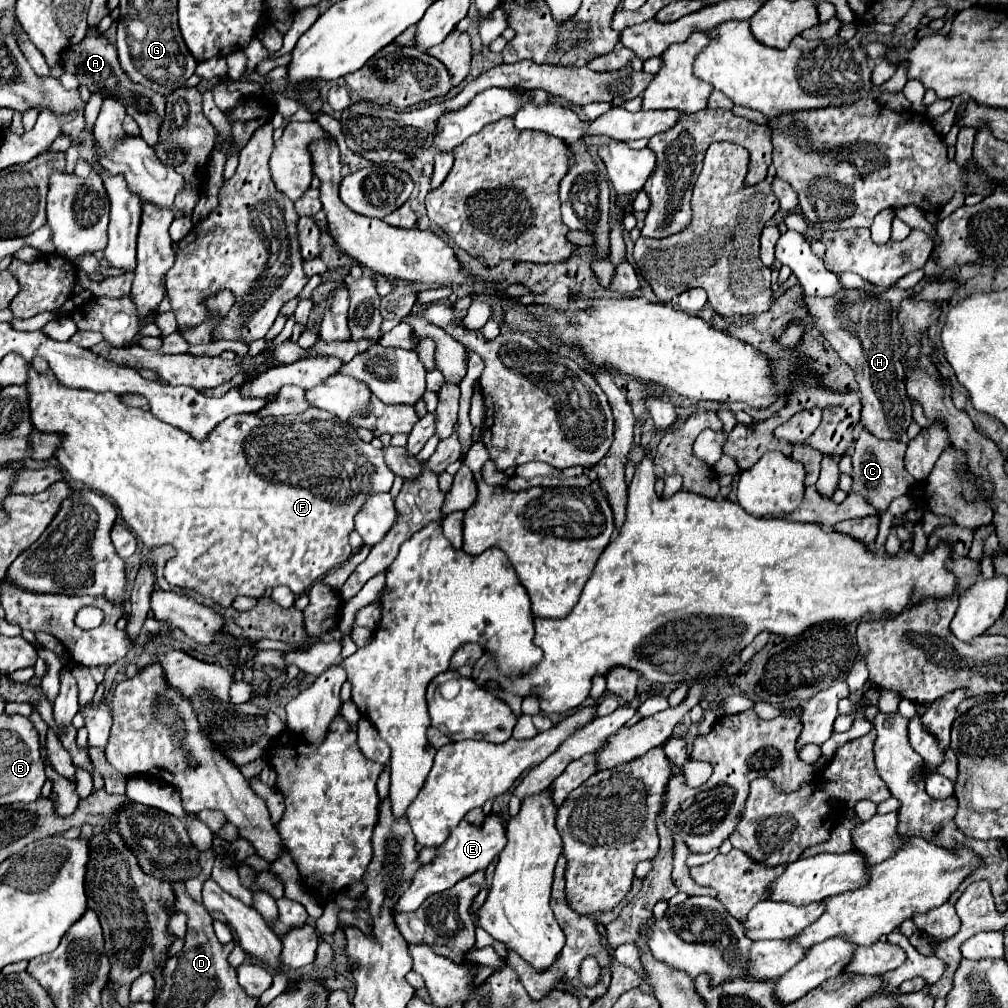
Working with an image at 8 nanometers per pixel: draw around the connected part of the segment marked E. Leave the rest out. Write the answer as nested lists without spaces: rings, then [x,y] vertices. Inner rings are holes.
[[[490,812],[486,816],[486,820],[482,822],[482,826],[472,826],[470,822],[462,820],[458,824],[458,828],[452,830],[450,838],[438,848],[436,858],[430,864],[424,864],[416,872],[416,876],[412,878],[412,886],[402,894],[402,898],[400,898],[400,902],[396,904],[394,910],[400,910],[400,912],[418,910],[420,904],[428,896],[452,888],[456,882],[460,882],[462,878],[472,876],[478,870],[486,870],[492,864],[492,860],[498,858],[500,850],[504,850],[506,844],[508,844],[508,838],[506,838],[506,816],[502,812]]]

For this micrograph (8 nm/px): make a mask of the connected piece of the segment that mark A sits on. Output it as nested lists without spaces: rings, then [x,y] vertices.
[[[90,26],[88,34],[84,36],[84,42],[78,42],[78,46],[64,50],[64,58],[60,58],[60,68],[62,68],[62,72],[72,72],[74,76],[78,76],[78,82],[82,86],[86,86],[90,92],[98,92],[98,94],[102,94],[102,98],[120,98],[120,102],[124,102],[124,106],[126,106],[126,114],[130,114],[138,122],[140,136],[150,146],[156,144],[158,126],[164,118],[166,98],[146,86],[134,84],[128,78],[128,74],[124,74],[120,62],[118,62],[116,46],[98,28]]]

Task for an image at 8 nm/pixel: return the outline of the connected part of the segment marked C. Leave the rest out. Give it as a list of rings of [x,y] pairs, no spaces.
[[[862,428],[860,436],[854,442],[854,450],[852,450],[852,490],[850,494],[860,494],[878,512],[886,512],[890,502],[894,498],[905,495],[908,488],[916,482],[902,464],[904,450],[906,450],[906,442],[880,440]]]

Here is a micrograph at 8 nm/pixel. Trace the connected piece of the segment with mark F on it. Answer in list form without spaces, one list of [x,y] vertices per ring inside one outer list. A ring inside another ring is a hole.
[[[32,368],[28,372],[28,382],[26,388],[30,392],[30,416],[32,424],[40,432],[58,432],[64,434],[64,442],[60,450],[54,454],[60,466],[70,474],[74,482],[86,484],[90,490],[100,492],[102,496],[114,500],[118,506],[122,518],[126,524],[136,532],[138,540],[146,546],[160,546],[160,544],[172,544],[176,550],[176,556],[169,560],[164,567],[164,576],[170,586],[178,588],[188,588],[196,590],[198,594],[212,598],[223,608],[228,608],[234,602],[236,596],[262,596],[266,588],[276,588],[276,586],[288,586],[296,596],[304,594],[308,586],[314,582],[322,580],[330,570],[346,562],[352,554],[348,536],[354,530],[354,516],[360,512],[360,506],[372,496],[380,492],[390,492],[394,474],[390,468],[384,464],[382,450],[374,448],[372,444],[364,442],[358,438],[356,428],[352,428],[348,422],[336,418],[334,414],[328,414],[318,408],[310,408],[302,414],[292,414],[292,416],[266,416],[266,418],[254,418],[252,414],[236,414],[228,416],[224,422],[220,422],[204,442],[192,438],[184,430],[176,430],[176,426],[168,426],[160,420],[156,420],[150,412],[142,408],[128,408],[120,402],[120,396],[106,392],[106,394],[96,394],[88,390],[76,390],[76,388],[66,388],[62,386],[56,376],[48,370],[46,374],[36,374]]]

